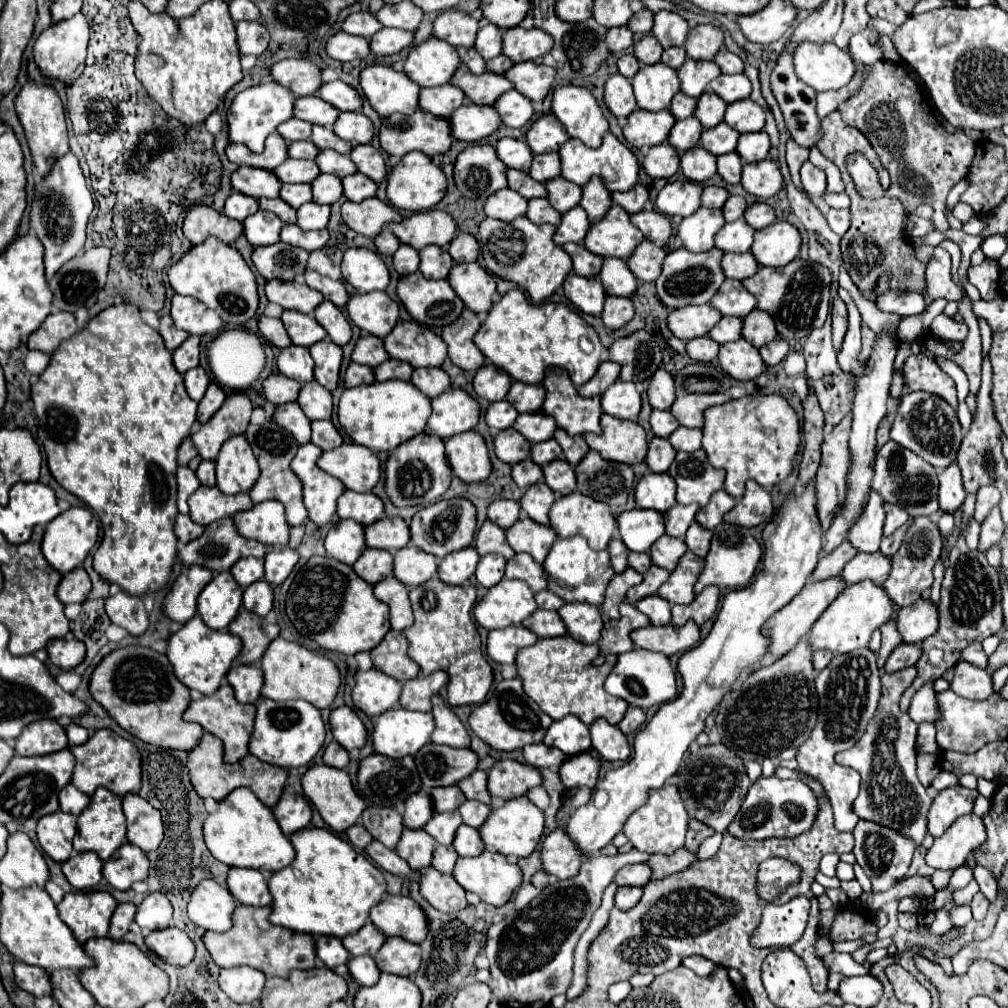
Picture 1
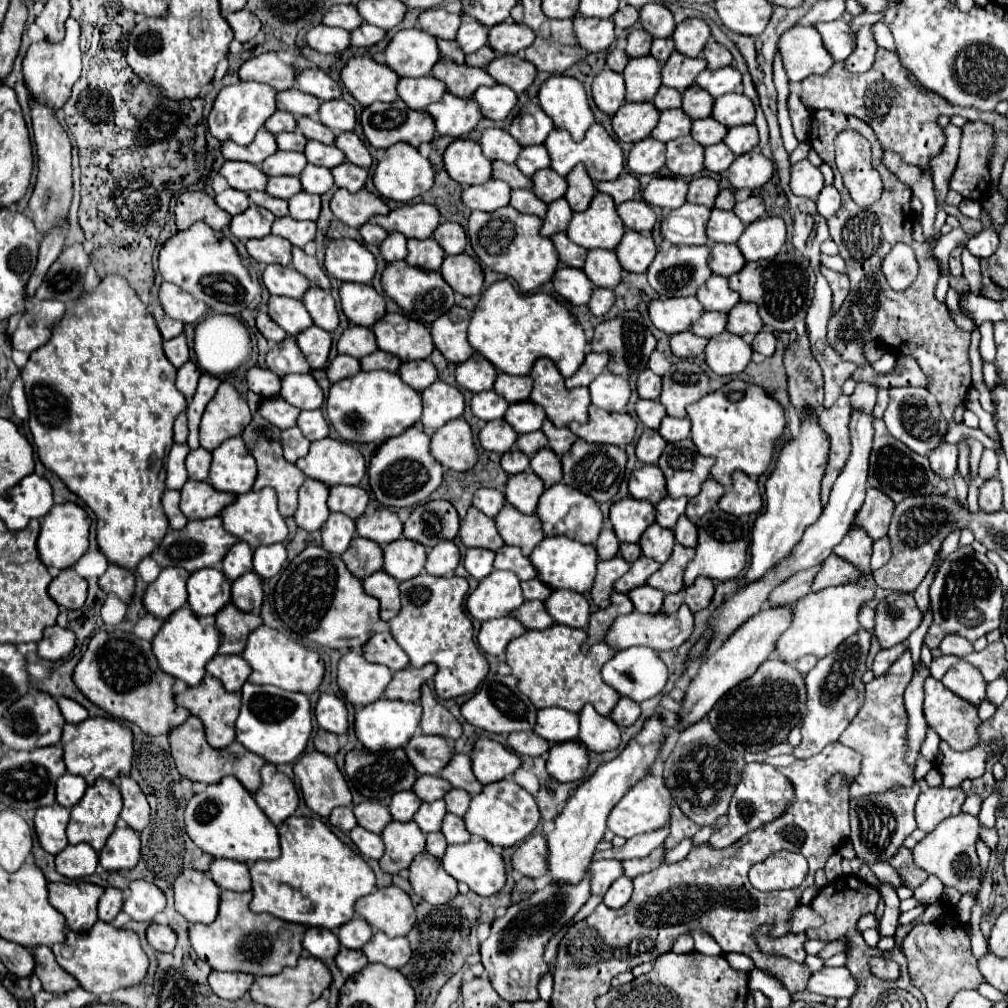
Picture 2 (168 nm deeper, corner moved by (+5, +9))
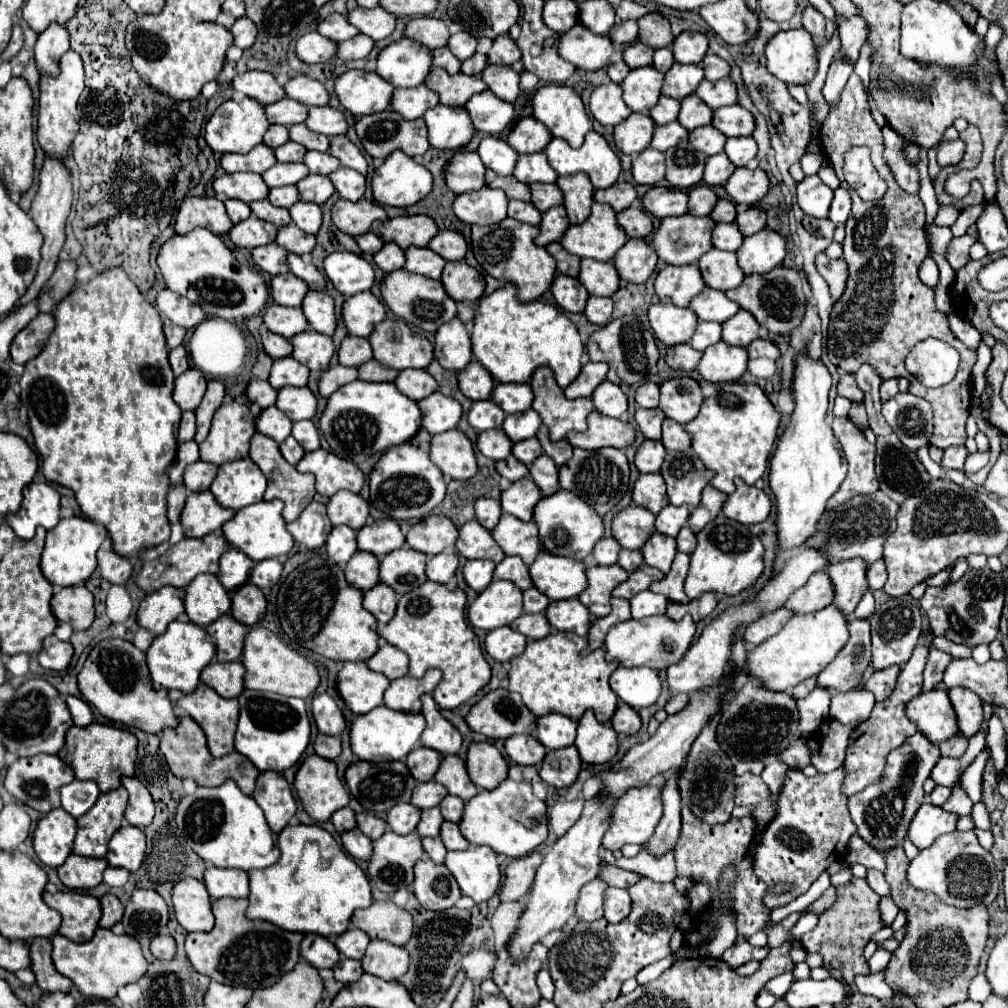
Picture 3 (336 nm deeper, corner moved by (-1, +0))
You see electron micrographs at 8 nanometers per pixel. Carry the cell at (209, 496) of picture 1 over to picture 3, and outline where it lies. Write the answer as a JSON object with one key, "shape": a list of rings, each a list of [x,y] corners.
{"shape":[[[210,491],[192,493],[186,499],[186,507],[180,517],[186,537],[204,537],[208,533],[214,533],[226,521],[230,521],[230,517],[234,517],[234,511],[226,507],[218,507],[216,503],[218,501]]]}

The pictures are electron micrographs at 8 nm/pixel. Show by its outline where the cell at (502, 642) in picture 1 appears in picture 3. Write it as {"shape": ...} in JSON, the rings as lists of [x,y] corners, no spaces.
{"shape":[[[498,627],[486,635],[484,647],[492,659],[506,663],[512,657],[520,655],[524,651],[526,643],[528,643],[526,637],[522,637],[518,631],[510,629],[510,627]]]}

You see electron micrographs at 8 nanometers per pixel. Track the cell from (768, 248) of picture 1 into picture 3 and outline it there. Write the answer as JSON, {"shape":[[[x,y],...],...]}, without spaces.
{"shape":[[[762,229],[744,239],[738,253],[738,265],[746,275],[768,273],[786,257],[786,239],[770,229]]]}

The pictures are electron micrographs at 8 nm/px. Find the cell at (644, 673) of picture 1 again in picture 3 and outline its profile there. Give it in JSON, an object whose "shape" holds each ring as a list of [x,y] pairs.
{"shape":[[[618,667],[610,677],[612,691],[630,707],[642,709],[656,703],[662,693],[662,681],[650,667]]]}

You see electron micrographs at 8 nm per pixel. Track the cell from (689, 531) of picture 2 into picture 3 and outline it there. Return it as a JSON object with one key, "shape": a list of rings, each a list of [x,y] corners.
{"shape":[[[684,525],[676,537],[676,543],[678,543],[678,551],[686,553],[686,555],[692,555],[692,551],[696,549],[696,535],[688,529],[688,525]]]}

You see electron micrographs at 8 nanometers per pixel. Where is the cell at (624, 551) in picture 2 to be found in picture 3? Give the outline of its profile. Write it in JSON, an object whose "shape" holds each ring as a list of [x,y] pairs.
{"shape":[[[622,549],[620,555],[618,555],[618,565],[620,565],[624,571],[628,571],[628,573],[632,573],[634,569],[638,569],[642,563],[644,563],[644,557],[642,557],[640,551]]]}

